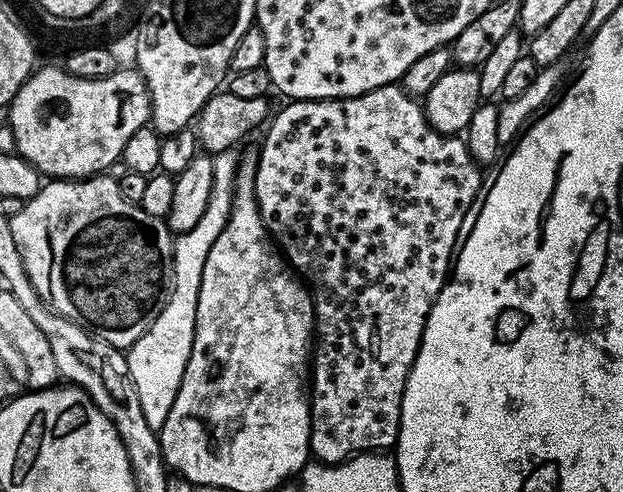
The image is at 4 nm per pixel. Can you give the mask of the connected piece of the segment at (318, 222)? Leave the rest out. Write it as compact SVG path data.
M399 84L383 85L374 91L366 91L357 97L342 97L331 101L293 101L289 100L288 105L280 114L271 118L270 124L267 126L268 134L264 137L264 146L258 149L260 158L258 159L258 171L256 172L256 202L258 203L258 211L262 215L262 223L268 228L268 232L272 234L277 246L282 250L287 262L292 266L293 270L306 282L312 295L312 308L316 310L316 320L314 322L314 360L310 365L310 408L312 411L312 430L310 431L310 443L308 448L311 456L317 462L326 465L337 465L339 461L347 461L349 457L356 456L357 453L370 453L373 451L388 451L395 446L398 435L400 434L400 412L402 411L402 395L404 388L408 382L408 376L412 370L412 364L416 358L416 353L420 350L420 340L424 334L426 327L426 319L432 310L432 304L436 301L436 296L442 291L444 282L450 276L450 266L454 261L456 251L456 240L458 239L458 231L462 227L462 219L466 219L466 211L470 211L470 203L474 203L474 199L480 190L482 180L481 166L473 159L468 150L467 140L460 135L449 135L440 133L431 123L428 122L428 116L424 114L423 104L417 98L411 97L401 88Z

